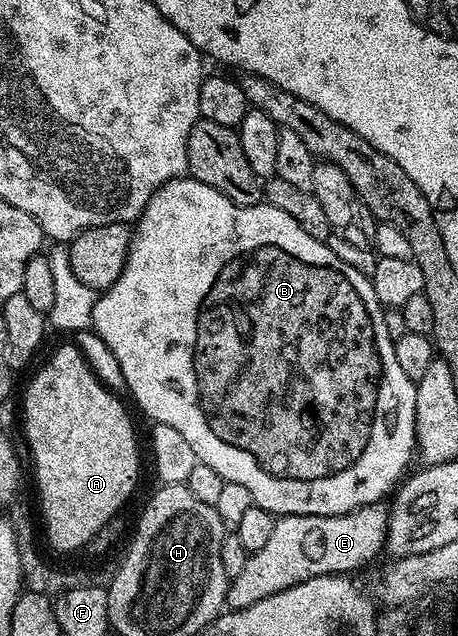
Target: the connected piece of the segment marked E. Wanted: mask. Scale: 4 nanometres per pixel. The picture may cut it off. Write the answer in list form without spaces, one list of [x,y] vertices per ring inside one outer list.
[[[369,504],[357,507],[355,510],[339,512],[340,514],[285,514],[277,517],[274,524],[274,532],[269,536],[264,547],[258,548],[258,552],[249,554],[245,567],[238,576],[228,583],[227,609],[239,612],[256,606],[258,600],[272,598],[274,592],[288,590],[294,584],[311,582],[314,578],[321,578],[324,574],[338,574],[348,576],[351,570],[364,566],[379,550],[385,549],[388,541],[388,516],[389,507]]]

